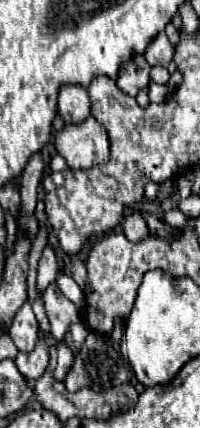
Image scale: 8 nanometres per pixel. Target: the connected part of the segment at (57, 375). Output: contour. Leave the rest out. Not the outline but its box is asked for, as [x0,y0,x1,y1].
[54,343,75,381]

